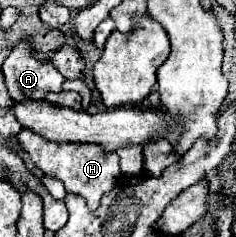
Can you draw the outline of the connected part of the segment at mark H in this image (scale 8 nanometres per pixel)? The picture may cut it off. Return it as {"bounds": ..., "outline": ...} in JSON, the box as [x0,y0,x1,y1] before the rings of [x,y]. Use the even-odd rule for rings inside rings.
{"bounds":[17,128,121,210],"outline":[[[23,128],[17,136],[17,142],[23,146],[25,152],[33,158],[35,166],[41,168],[47,176],[53,176],[65,184],[65,190],[71,194],[79,194],[87,200],[89,210],[97,210],[101,204],[101,198],[105,192],[109,192],[115,184],[115,180],[121,176],[119,172],[119,156],[115,152],[105,152],[101,146],[79,146],[79,144],[67,144],[57,146],[45,138],[39,138],[39,134]]]}

